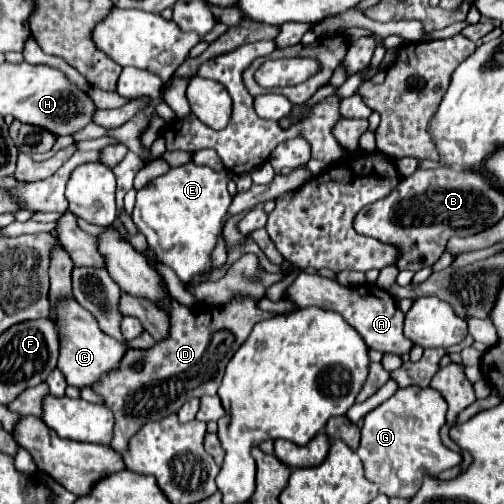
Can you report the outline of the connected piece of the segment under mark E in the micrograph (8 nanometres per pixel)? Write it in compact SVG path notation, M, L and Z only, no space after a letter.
M188 161L180 167L172 167L168 173L156 177L136 193L132 221L148 239L156 259L174 269L184 283L194 281L196 275L206 275L212 271L212 251L218 243L224 217L232 203L232 195L226 189L228 181L228 171L218 173L210 167Z

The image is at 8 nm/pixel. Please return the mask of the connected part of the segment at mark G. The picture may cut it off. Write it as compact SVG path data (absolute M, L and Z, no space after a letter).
M418 385L400 387L388 401L384 401L382 405L378 405L374 411L370 411L364 417L362 439L360 439L360 445L356 449L356 455L360 457L360 461L364 465L366 477L370 481L378 483L380 493L384 493L388 497L402 497L402 499L412 497L422 485L424 471L428 471L430 475L440 475L444 469L450 469L462 461L458 453L450 451L440 441L438 433L440 433L440 427L444 423L446 423L446 401L440 395L440 391L436 391L432 387L422 389Z

